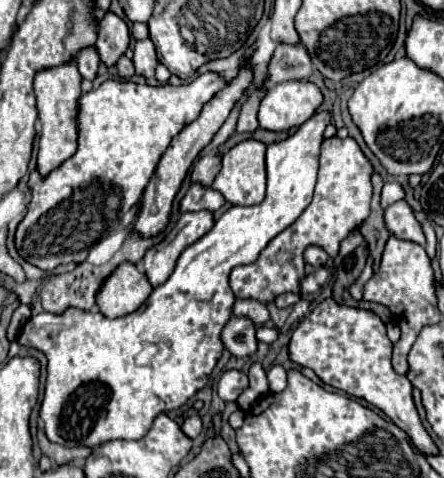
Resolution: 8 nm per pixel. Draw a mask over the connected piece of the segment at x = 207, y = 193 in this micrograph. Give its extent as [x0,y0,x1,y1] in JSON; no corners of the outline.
[180,184,224,212]

